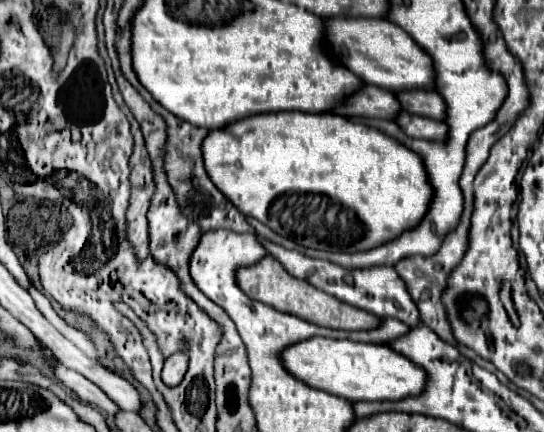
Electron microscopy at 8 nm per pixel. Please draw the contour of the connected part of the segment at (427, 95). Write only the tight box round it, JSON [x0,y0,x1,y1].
[396,90,446,120]

